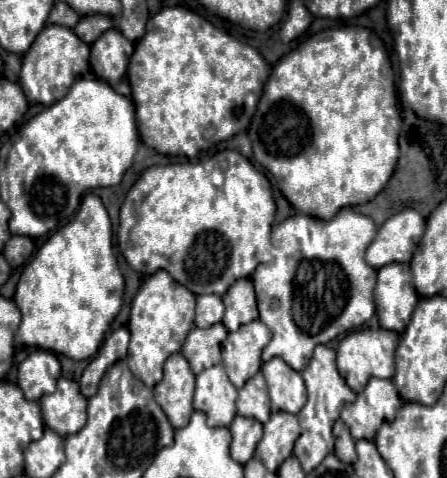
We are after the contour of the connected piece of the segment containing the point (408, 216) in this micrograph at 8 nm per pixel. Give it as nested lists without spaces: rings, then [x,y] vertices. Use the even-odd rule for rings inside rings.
[[[414,208],[390,216],[366,250],[366,262],[372,268],[382,268],[392,262],[410,262],[424,234],[424,218]]]

